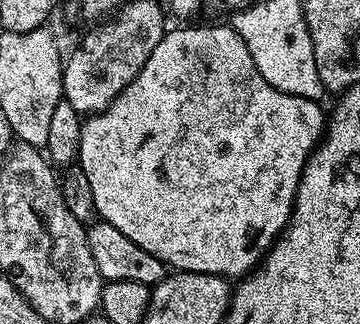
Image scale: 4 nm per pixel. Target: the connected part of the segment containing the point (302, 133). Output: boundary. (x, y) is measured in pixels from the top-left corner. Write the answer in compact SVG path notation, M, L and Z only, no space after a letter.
M215 24L212 28L175 28L172 32L170 29L164 31L161 42L153 46L153 54L149 54L137 78L133 78L133 82L125 86L122 94L104 112L88 115L82 121L77 168L85 174L89 190L93 190L96 213L106 223L117 226L117 230L121 230L125 238L137 242L141 250L149 250L149 254L153 254L163 264L181 272L208 272L228 278L242 278L262 264L264 256L291 220L303 168L314 152L315 145L323 139L329 123L325 112L323 116L323 106L318 100L285 94L269 86L269 82L261 78L249 54L249 46L245 46L234 27L222 28Z

